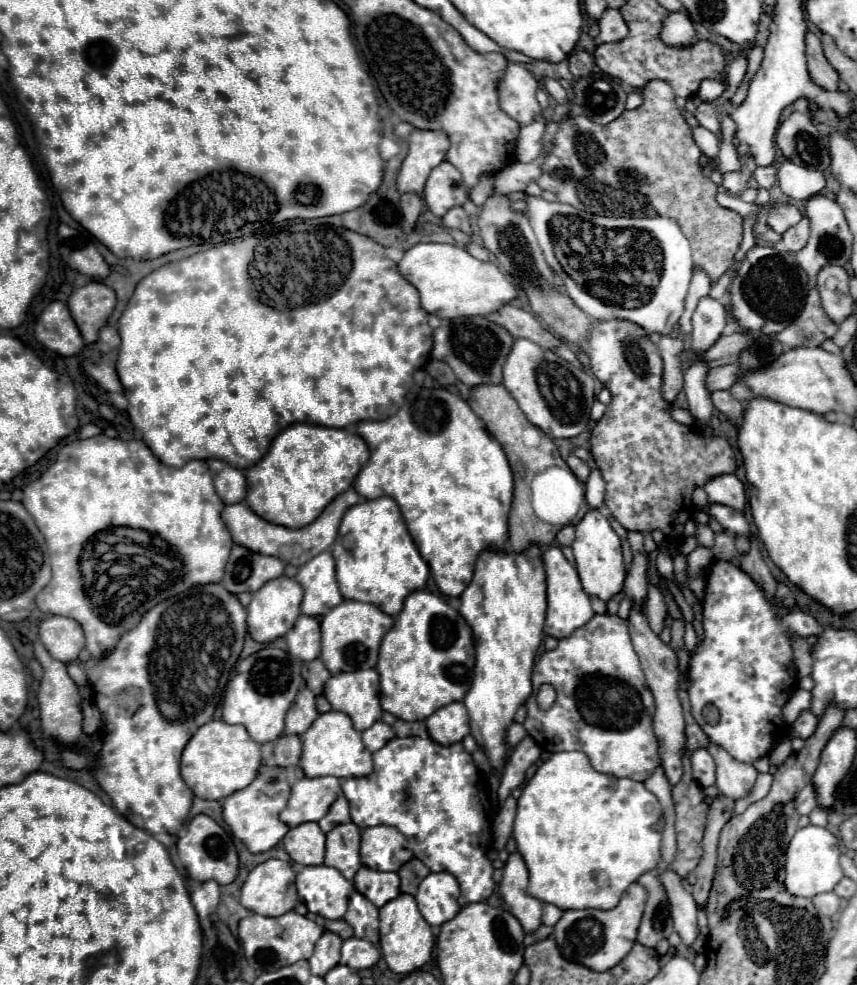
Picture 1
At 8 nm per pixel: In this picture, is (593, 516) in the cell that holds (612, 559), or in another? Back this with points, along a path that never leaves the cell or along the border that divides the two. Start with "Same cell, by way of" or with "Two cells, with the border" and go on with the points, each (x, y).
Same cell, by way of (595, 540)

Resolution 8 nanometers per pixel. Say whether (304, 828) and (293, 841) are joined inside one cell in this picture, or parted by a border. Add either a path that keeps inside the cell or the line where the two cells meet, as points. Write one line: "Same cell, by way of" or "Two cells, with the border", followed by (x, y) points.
Same cell, by way of (299, 835)

